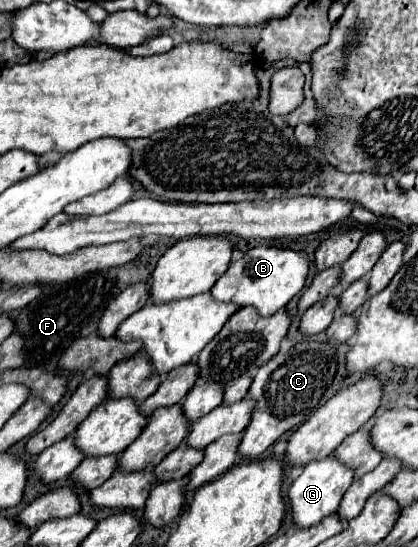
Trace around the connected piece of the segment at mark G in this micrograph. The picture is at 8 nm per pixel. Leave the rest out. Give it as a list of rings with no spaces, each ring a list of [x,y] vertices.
[[[332,456],[308,464],[304,468],[304,472],[288,488],[288,508],[292,512],[294,524],[298,528],[310,528],[310,526],[316,526],[322,518],[336,514],[338,504],[340,504],[344,492],[348,490],[348,486],[352,484],[352,480],[354,480],[352,470],[346,468],[344,464],[336,462]]]

